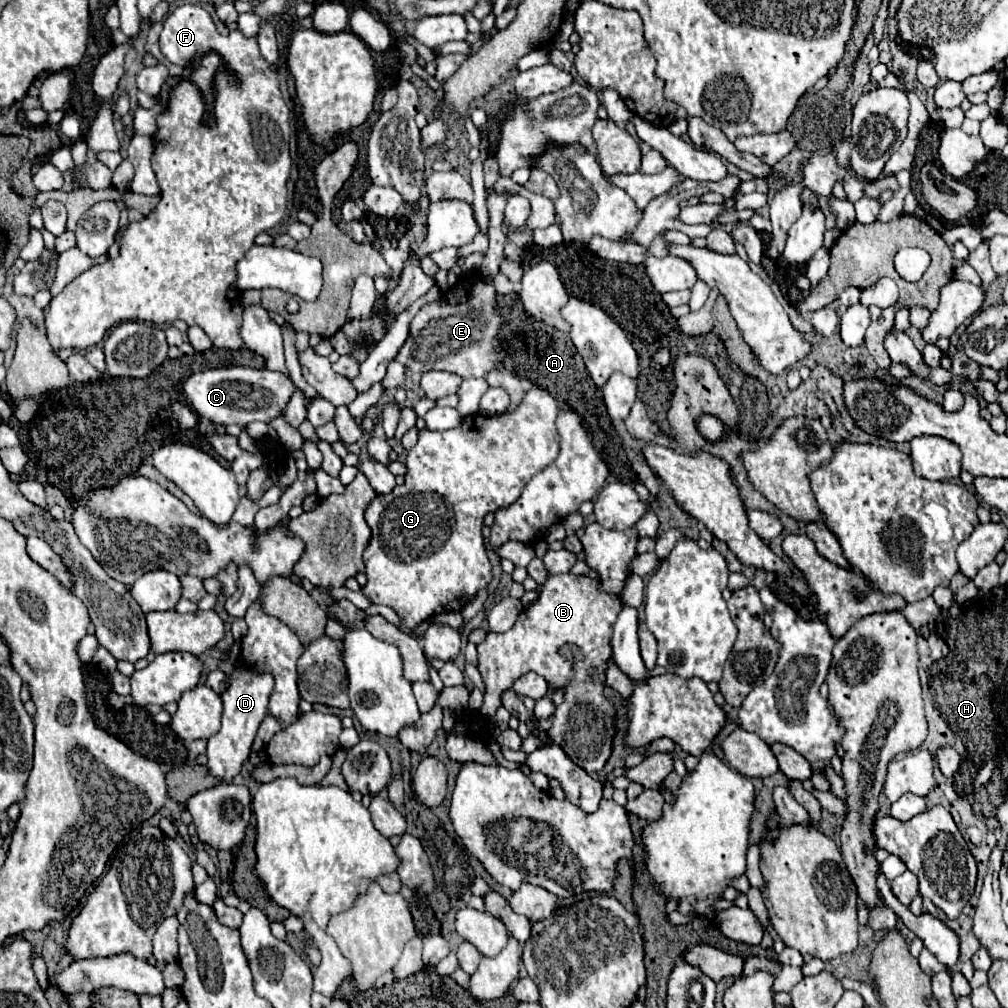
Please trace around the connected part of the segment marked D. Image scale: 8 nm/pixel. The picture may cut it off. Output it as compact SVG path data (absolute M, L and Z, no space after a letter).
M235 669L231 673L231 687L221 695L223 699L223 717L221 717L221 729L209 737L207 745L207 769L209 775L231 783L235 775L241 773L243 763L249 759L251 753L251 743L257 735L257 729L267 715L267 703L269 695L273 691L273 677L269 673L263 675L253 675L249 669Z

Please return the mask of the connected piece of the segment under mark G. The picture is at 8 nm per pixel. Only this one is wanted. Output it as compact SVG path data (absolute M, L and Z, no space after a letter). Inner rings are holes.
M533 387L511 415L483 417L481 413L473 413L467 415L457 429L423 429L417 445L407 453L405 483L387 495L377 495L365 511L365 521L371 527L371 541L363 551L367 583L361 587L361 593L375 605L391 607L409 629L415 629L421 621L437 613L461 611L479 589L485 589L493 573L483 547L483 519L487 513L495 513L515 503L531 477L557 459L557 413L559 407L551 393Z

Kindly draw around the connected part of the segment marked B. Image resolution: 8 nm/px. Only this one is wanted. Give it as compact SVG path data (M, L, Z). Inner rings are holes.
M563 573L563 575L553 575L541 585L541 595L535 603L531 603L523 615L519 615L517 623L513 625L511 631L507 633L487 633L487 639L481 645L467 643L465 649L465 659L467 663L477 665L477 651L479 651L479 671L485 681L487 693L485 693L485 703L481 707L481 713L485 717L493 717L493 709L501 707L501 693L505 689L511 689L515 679L525 675L527 671L537 671L555 691L563 689L565 701L555 709L553 713L553 727L547 731L549 739L561 749L565 749L565 755L585 769L589 775L599 773L607 759L611 757L613 749L613 739L615 739L615 705L605 697L605 671L607 663L611 659L611 633L613 633L613 623L617 619L617 613L623 609L621 597L611 595L601 591L601 585L585 575L573 575L573 573Z

